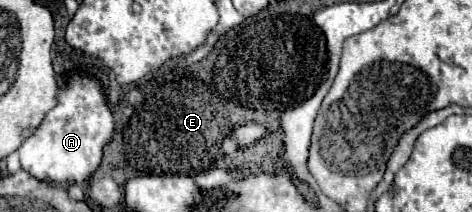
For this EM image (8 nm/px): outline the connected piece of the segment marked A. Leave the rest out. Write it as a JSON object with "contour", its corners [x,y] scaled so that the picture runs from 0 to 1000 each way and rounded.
{"contour":[[[157,354],[148,392],[123,429],[123,495],[93,552],[76,627],[42,684],[47,797],[85,854],[174,873],[208,797],[216,712],[233,675],[237,627],[242,561],[212,392],[191,363]]]}

